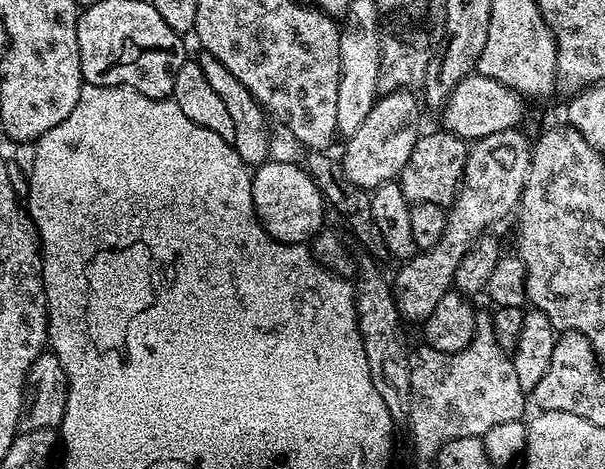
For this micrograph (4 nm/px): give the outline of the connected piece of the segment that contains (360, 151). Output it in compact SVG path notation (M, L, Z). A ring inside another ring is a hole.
M399 91L379 96L372 111L368 111L368 119L364 119L356 135L345 142L346 154L341 154L340 160L343 171L348 179L352 179L352 183L364 190L373 191L401 174L404 163L408 163L408 155L412 155L412 147L416 147L420 136L417 113L420 101L414 95L410 91Z

